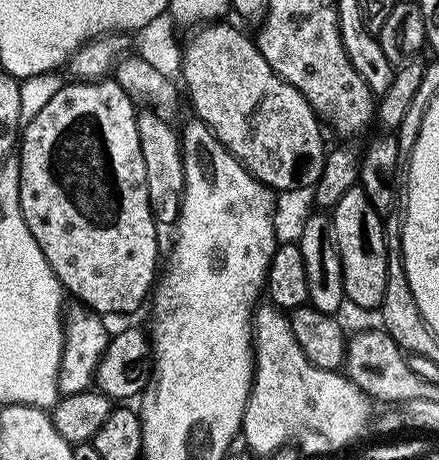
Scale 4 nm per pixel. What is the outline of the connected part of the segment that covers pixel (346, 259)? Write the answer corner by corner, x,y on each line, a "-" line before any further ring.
363,188
346,190
331,209
332,232
343,264
344,298
357,306
379,309
384,301
388,274
385,223
374,210

